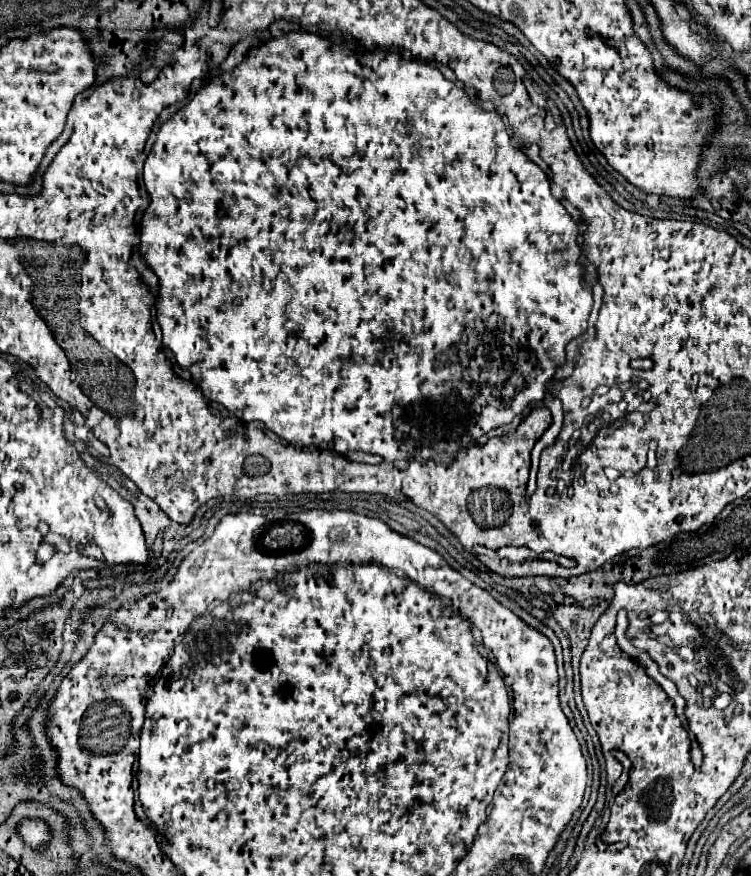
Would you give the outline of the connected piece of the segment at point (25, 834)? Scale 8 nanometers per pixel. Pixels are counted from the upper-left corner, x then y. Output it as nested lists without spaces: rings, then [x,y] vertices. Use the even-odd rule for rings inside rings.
[[[23,821],[19,827],[19,835],[33,849],[39,849],[45,841],[49,841],[49,831],[43,821]]]

